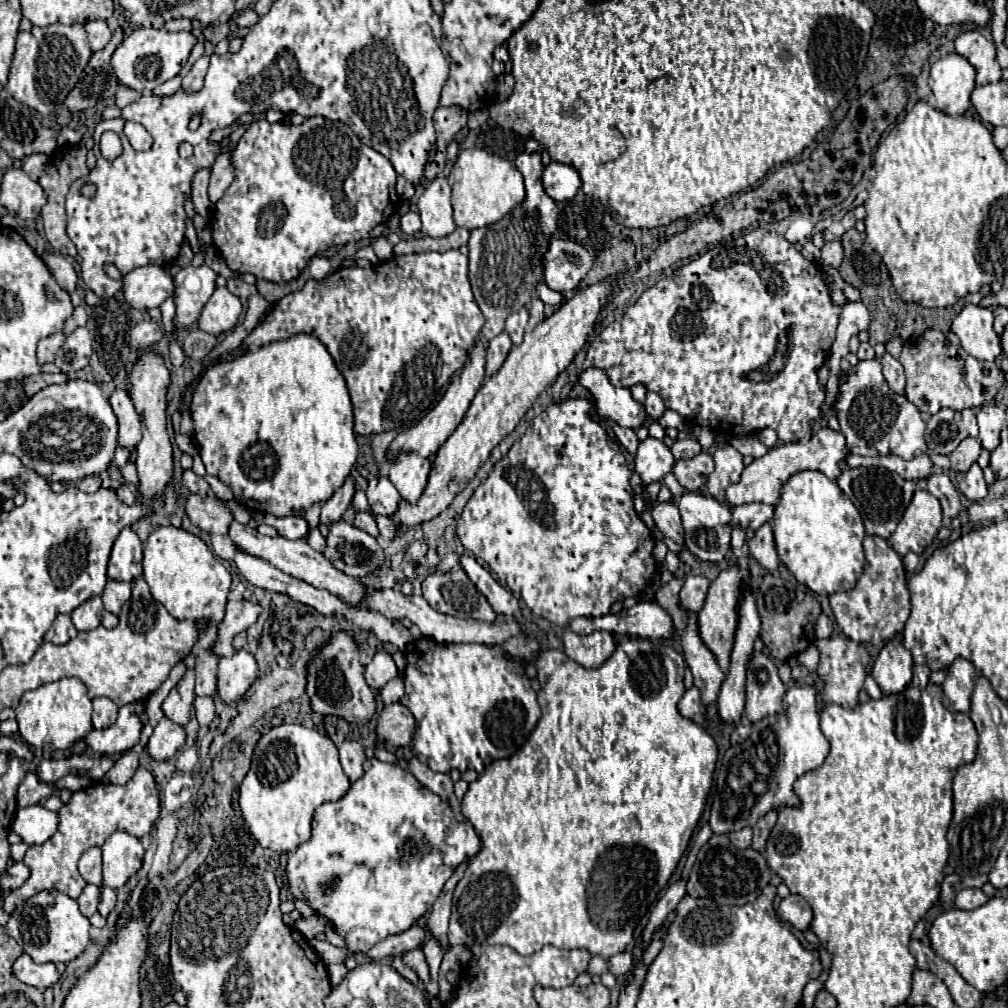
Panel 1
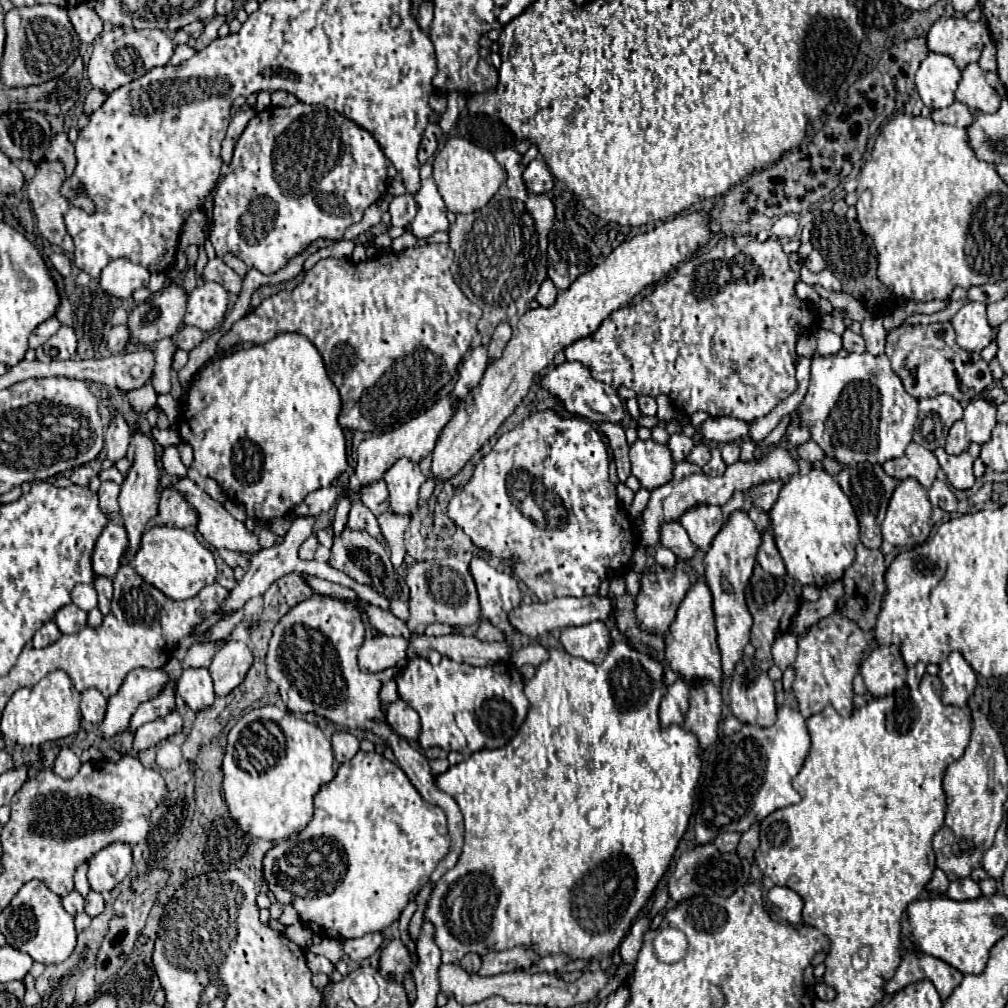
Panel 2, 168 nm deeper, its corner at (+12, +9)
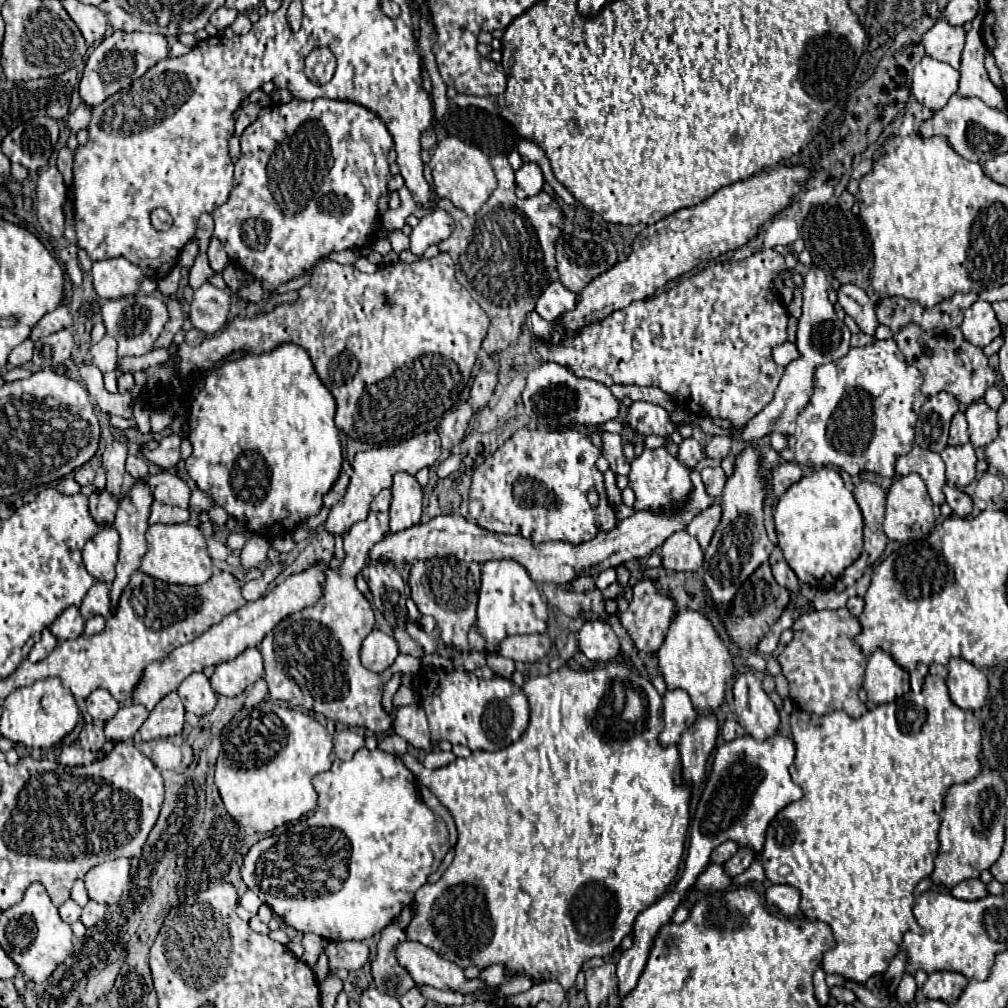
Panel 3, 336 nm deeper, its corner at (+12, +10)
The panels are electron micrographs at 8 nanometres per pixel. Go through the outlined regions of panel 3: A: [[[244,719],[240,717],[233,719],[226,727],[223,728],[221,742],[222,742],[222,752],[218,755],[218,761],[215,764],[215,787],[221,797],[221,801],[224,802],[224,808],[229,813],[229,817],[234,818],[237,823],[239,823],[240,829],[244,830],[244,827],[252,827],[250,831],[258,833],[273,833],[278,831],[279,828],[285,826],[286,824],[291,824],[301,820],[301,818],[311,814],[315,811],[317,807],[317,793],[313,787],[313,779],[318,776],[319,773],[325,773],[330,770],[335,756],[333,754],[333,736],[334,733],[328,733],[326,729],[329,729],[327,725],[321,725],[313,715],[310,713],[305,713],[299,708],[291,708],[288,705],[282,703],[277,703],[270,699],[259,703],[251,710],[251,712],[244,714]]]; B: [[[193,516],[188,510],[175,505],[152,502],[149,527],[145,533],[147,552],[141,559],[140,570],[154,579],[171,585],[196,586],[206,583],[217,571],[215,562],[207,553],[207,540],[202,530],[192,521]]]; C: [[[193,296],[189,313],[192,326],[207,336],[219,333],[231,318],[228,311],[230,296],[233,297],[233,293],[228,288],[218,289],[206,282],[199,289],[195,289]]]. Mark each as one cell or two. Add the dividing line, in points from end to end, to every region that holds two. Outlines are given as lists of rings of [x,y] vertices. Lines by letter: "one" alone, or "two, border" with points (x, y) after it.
A: one
B: two, border (191, 521), (169, 524), (153, 523), (149, 525)
C: one

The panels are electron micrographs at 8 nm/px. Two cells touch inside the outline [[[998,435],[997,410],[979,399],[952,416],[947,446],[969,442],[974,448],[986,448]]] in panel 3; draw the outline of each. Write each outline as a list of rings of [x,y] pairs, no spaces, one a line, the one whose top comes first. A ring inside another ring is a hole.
[[[983,399],[968,405],[964,412],[969,443],[974,448],[986,448],[986,445],[998,437],[997,410],[988,406]]]
[[[959,409],[957,413],[952,416],[947,446],[964,445],[966,442],[969,442],[969,434],[965,412],[964,409]]]

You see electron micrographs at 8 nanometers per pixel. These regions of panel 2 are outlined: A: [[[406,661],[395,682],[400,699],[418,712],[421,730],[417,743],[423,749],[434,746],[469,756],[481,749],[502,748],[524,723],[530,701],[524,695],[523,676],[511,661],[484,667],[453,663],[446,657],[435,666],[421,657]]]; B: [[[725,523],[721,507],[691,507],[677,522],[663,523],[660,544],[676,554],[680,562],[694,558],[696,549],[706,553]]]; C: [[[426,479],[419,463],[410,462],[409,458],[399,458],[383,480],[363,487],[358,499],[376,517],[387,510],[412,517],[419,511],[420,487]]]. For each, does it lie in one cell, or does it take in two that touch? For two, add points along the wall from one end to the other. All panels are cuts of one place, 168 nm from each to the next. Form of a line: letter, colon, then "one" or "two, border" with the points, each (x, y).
A: one
B: two, border (679, 521), (689, 539), (697, 547)
C: two, border (383, 478), (388, 491), (388, 501), (391, 509)

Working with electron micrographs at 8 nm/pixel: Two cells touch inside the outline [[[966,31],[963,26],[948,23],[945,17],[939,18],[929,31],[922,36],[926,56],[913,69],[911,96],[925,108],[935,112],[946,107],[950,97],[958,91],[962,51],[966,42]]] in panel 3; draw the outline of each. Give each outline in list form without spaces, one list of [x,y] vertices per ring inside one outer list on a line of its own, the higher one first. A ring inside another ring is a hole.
[[[945,17],[939,18],[929,31],[922,36],[922,44],[926,55],[949,63],[954,69],[959,69],[962,51],[966,42],[966,31],[963,26],[948,23]]]
[[[926,55],[913,69],[912,99],[933,112],[943,109],[950,97],[957,93],[959,80],[957,69]]]

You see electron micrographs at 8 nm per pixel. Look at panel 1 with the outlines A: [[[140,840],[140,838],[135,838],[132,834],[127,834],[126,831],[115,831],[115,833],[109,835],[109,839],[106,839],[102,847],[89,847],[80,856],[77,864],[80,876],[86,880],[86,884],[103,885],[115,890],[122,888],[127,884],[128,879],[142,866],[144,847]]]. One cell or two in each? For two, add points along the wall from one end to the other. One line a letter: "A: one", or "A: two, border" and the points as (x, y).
A: two, border (102, 847), (102, 866), (102, 884)

